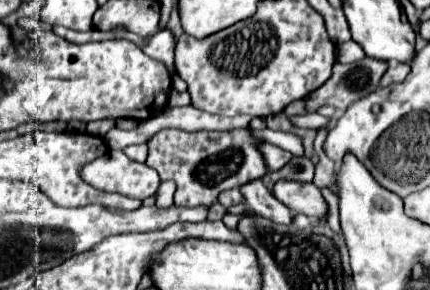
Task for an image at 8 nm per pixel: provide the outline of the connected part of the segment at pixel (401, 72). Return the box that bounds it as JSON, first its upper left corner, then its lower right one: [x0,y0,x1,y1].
[381,62,411,88]

